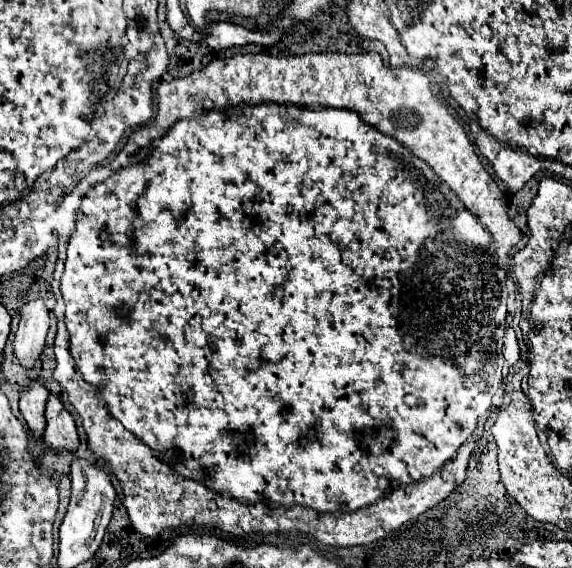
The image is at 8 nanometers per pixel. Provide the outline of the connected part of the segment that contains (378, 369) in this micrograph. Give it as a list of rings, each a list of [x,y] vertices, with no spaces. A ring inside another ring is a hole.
[[[321,52],[321,54],[303,54],[303,56],[287,56],[287,58],[275,58],[269,54],[237,54],[223,60],[215,58],[203,70],[197,70],[179,80],[161,82],[161,86],[157,88],[157,98],[159,98],[159,106],[157,106],[155,120],[134,131],[132,133],[134,138],[127,139],[124,148],[131,154],[135,153],[131,156],[131,164],[113,174],[110,174],[109,166],[94,168],[93,170],[101,170],[101,177],[105,178],[105,182],[93,186],[93,182],[99,182],[101,178],[81,180],[75,186],[75,190],[67,194],[63,202],[59,204],[59,208],[55,210],[59,224],[63,224],[67,230],[73,228],[75,214],[77,214],[77,228],[67,244],[65,272],[61,276],[61,292],[63,292],[65,304],[59,294],[60,284],[57,280],[60,278],[54,277],[51,283],[51,288],[58,299],[54,308],[58,320],[54,340],[57,368],[53,376],[67,390],[69,402],[79,412],[91,450],[97,456],[105,458],[113,474],[117,476],[123,490],[123,504],[127,508],[131,524],[143,536],[157,538],[161,530],[181,528],[181,526],[213,526],[213,528],[217,526],[223,532],[229,532],[233,536],[247,536],[253,532],[267,532],[267,534],[301,532],[301,534],[311,534],[315,540],[327,546],[337,546],[337,548],[361,546],[361,544],[381,540],[391,530],[401,528],[403,524],[415,520],[419,514],[437,506],[461,482],[465,482],[467,462],[475,448],[475,440],[473,438],[469,440],[469,436],[478,426],[481,424],[482,427],[484,426],[491,413],[507,407],[511,401],[513,389],[511,383],[506,383],[507,375],[509,374],[509,379],[512,378],[524,361],[520,359],[520,350],[517,347],[517,338],[518,343],[524,341],[519,327],[522,302],[516,304],[517,308],[512,320],[512,314],[508,312],[507,315],[507,288],[505,288],[507,274],[499,257],[509,257],[511,248],[521,240],[521,230],[515,226],[515,222],[507,214],[503,192],[497,188],[495,180],[489,176],[489,172],[481,164],[481,158],[475,154],[475,148],[471,140],[467,138],[459,120],[453,114],[449,114],[447,106],[441,104],[441,100],[433,94],[429,76],[415,68],[387,68],[377,52],[367,52],[367,54]],[[357,430],[385,430],[385,434],[379,434],[377,438],[379,444],[375,440],[375,444],[371,442],[369,446],[367,444],[363,446],[363,442],[357,438]],[[171,482],[177,486],[175,496],[167,494],[169,490],[167,484]]]

